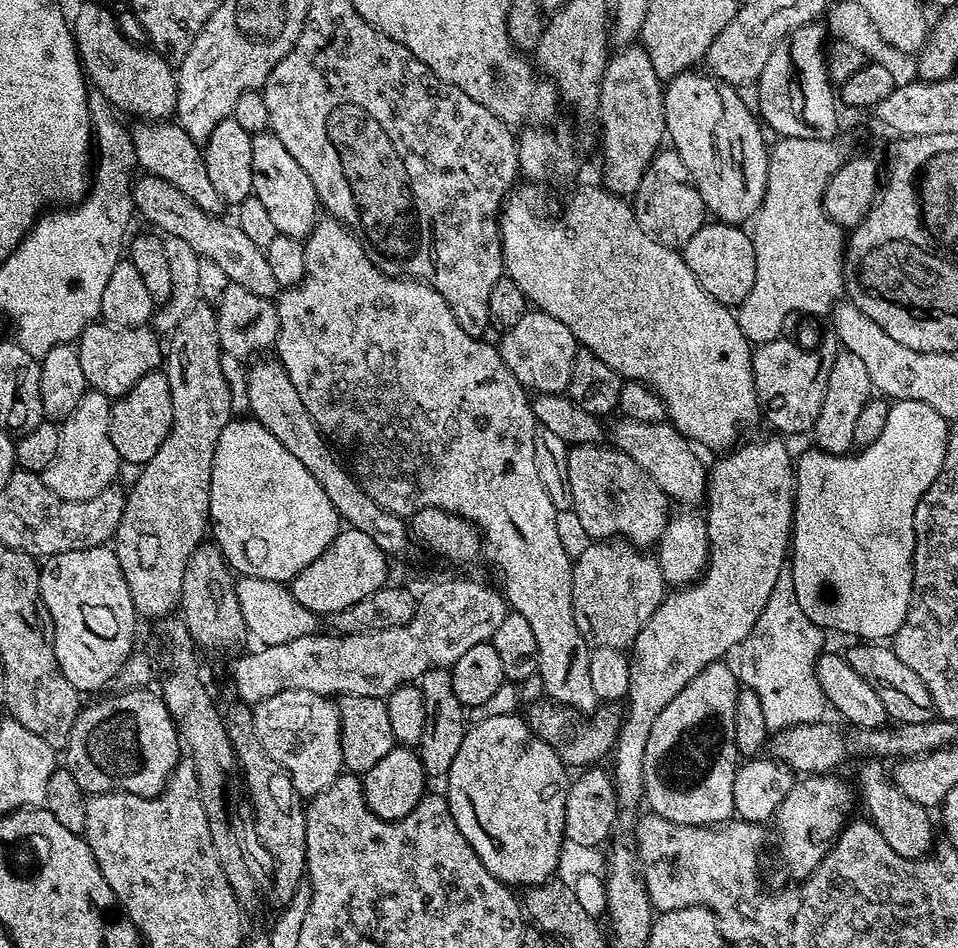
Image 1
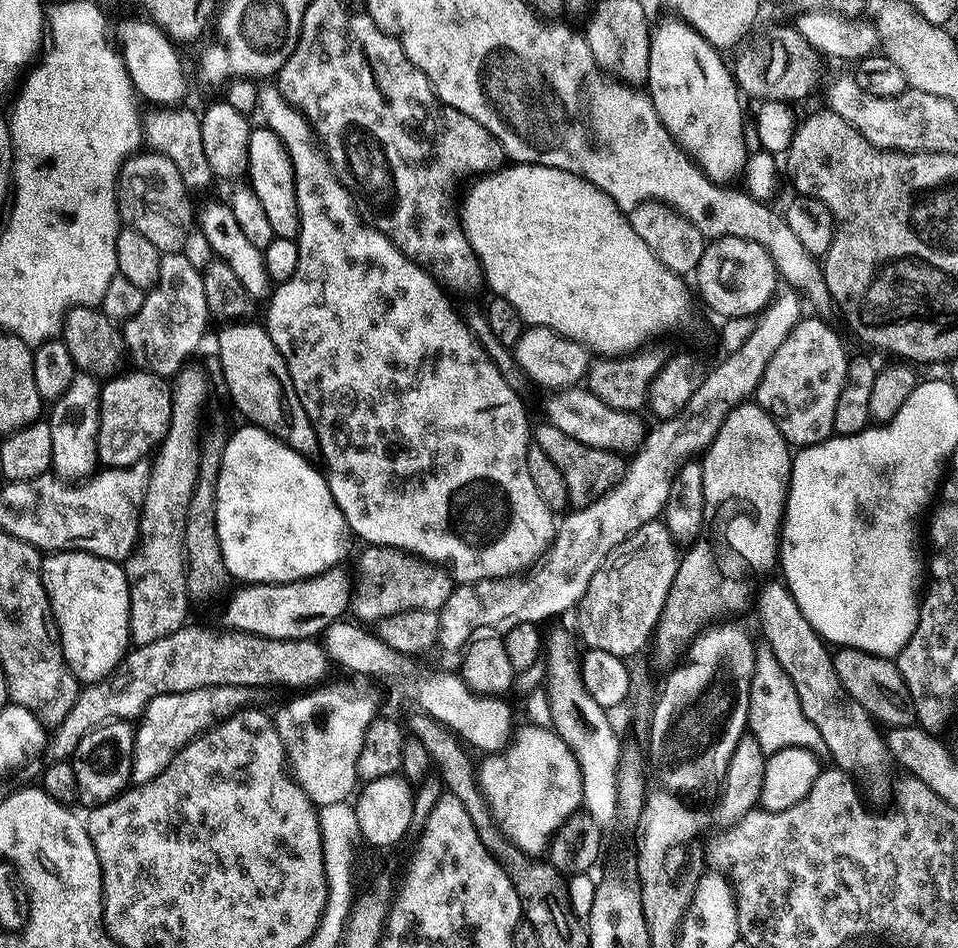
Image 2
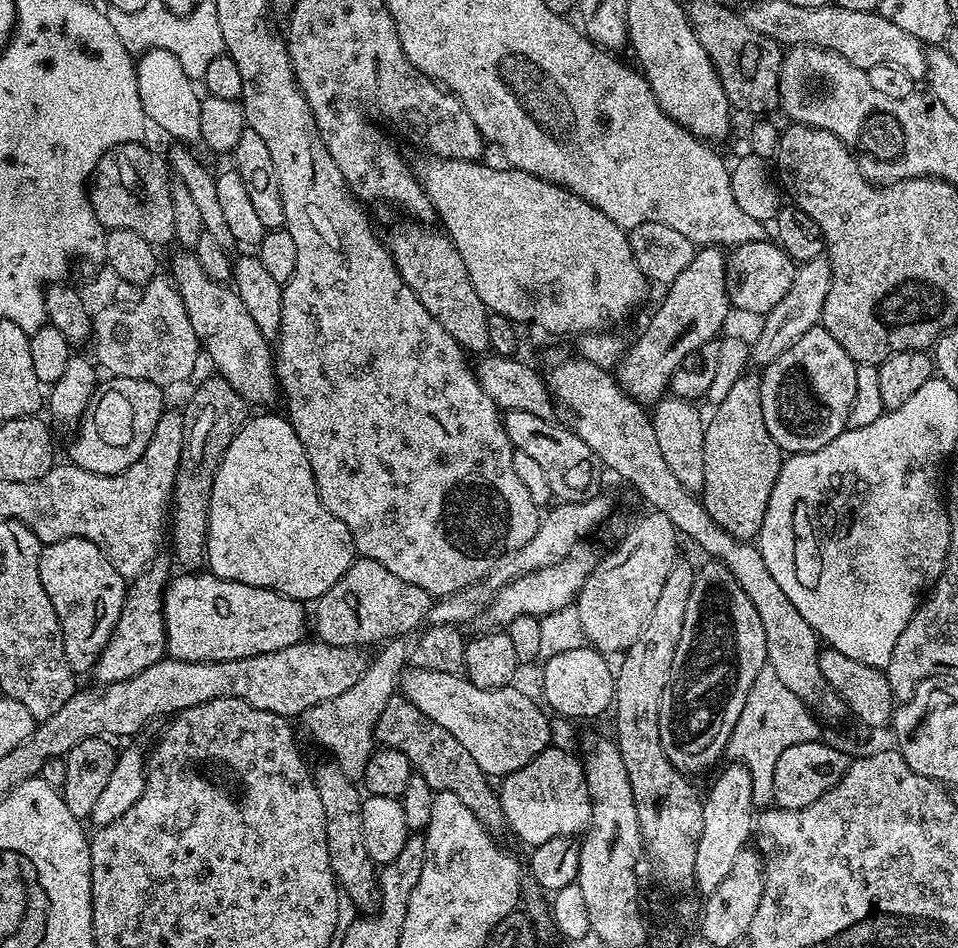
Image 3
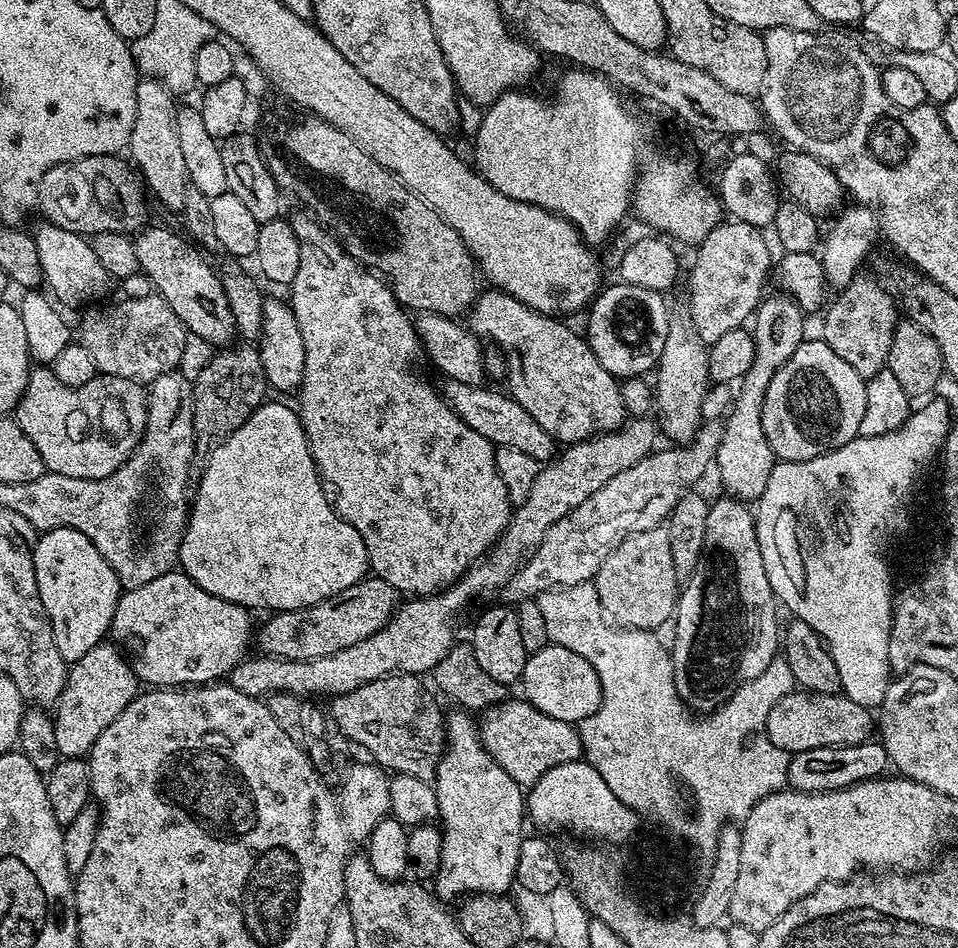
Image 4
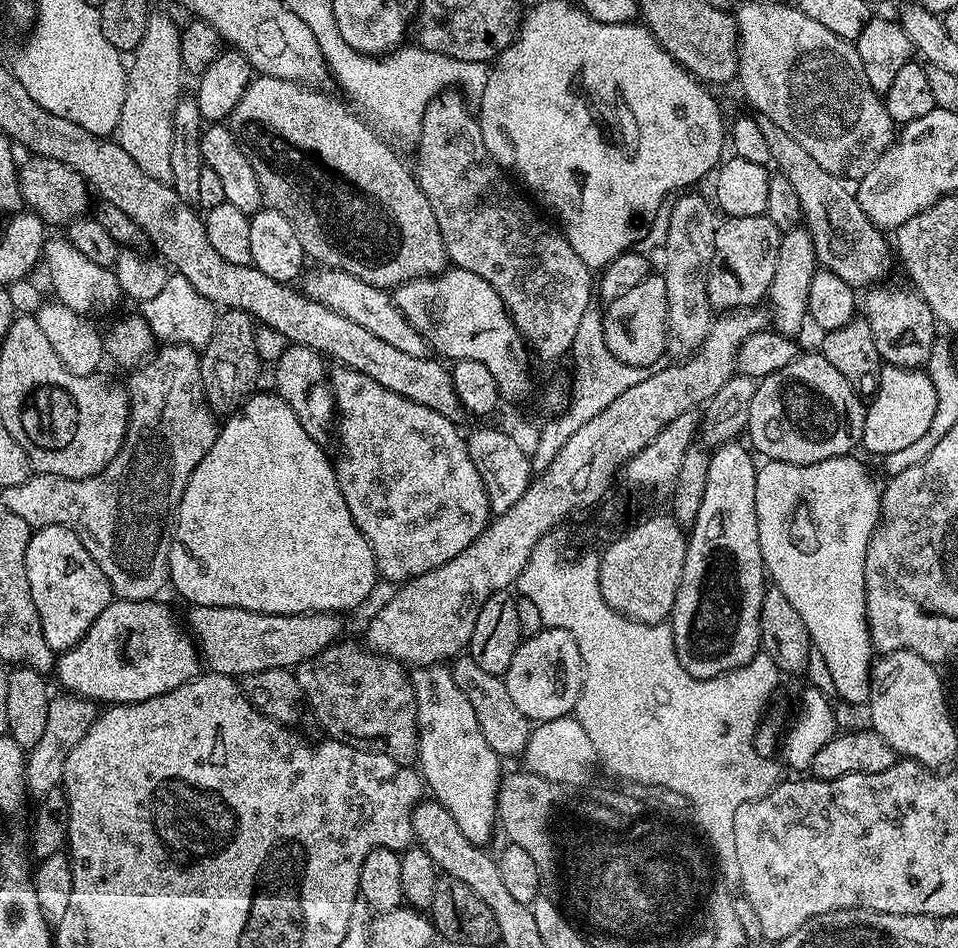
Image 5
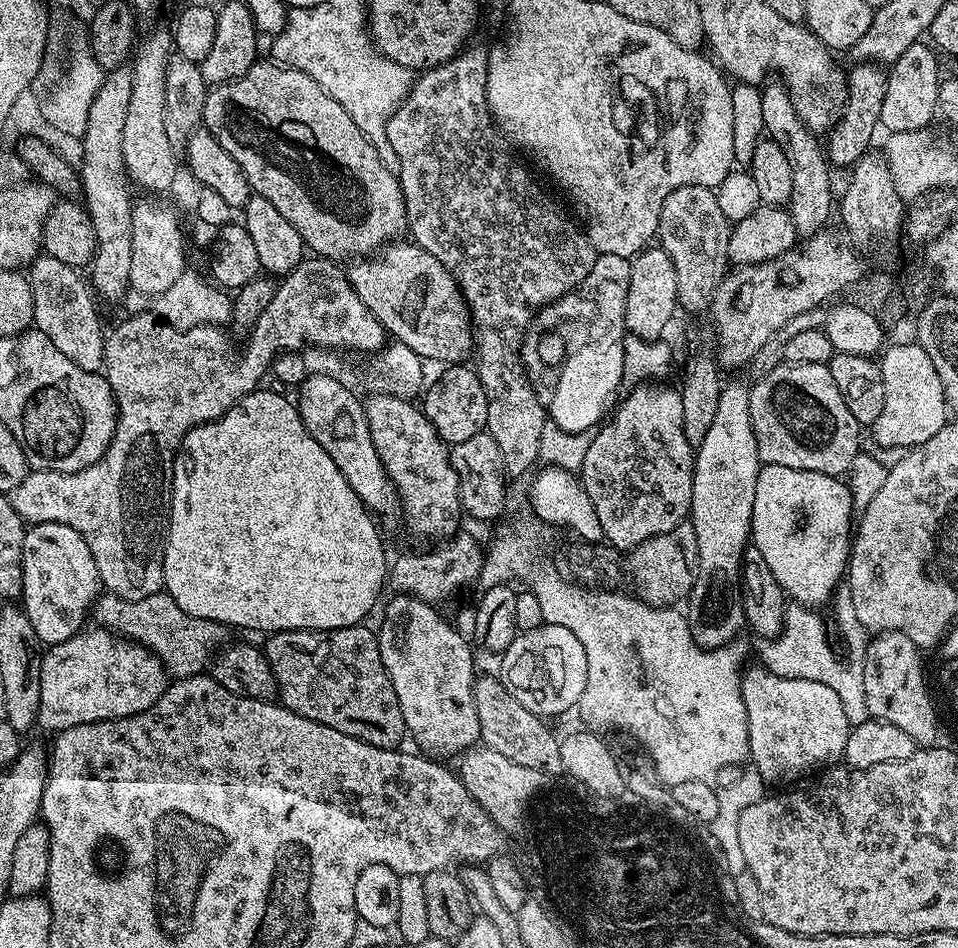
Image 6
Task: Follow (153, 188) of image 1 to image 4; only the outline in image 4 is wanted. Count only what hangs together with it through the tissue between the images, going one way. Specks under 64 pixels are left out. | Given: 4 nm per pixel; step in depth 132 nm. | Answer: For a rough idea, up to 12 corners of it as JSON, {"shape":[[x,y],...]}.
{"shape":[[120,154],[47,168],[43,219],[88,238],[150,220],[140,172]]}

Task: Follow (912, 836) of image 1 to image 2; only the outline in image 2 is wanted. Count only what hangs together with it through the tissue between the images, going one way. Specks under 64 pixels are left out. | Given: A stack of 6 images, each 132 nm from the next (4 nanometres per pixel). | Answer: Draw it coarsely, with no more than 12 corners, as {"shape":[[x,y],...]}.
{"shape":[[783,583],[760,628],[831,763],[889,799],[888,741]]}

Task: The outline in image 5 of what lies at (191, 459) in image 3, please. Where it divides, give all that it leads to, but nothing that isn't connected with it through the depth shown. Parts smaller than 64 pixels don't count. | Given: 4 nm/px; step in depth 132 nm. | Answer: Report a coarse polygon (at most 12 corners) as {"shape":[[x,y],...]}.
{"shape":[[219,313],[199,353],[204,397],[231,414],[257,391],[252,316]]}

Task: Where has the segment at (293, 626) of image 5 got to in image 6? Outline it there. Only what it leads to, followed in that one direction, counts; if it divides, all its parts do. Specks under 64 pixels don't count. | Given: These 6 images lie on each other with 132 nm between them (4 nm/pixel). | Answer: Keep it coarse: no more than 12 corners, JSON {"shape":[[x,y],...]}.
{"shape":[[161,590],[94,605],[101,628],[149,648],[169,677],[199,676],[230,629]]}

